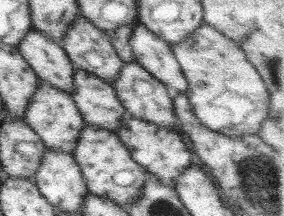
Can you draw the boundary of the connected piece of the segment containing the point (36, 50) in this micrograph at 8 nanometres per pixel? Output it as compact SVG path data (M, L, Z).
M31 27L17 47L40 81L48 83L54 89L72 93L74 65L62 46L58 46L43 32Z

